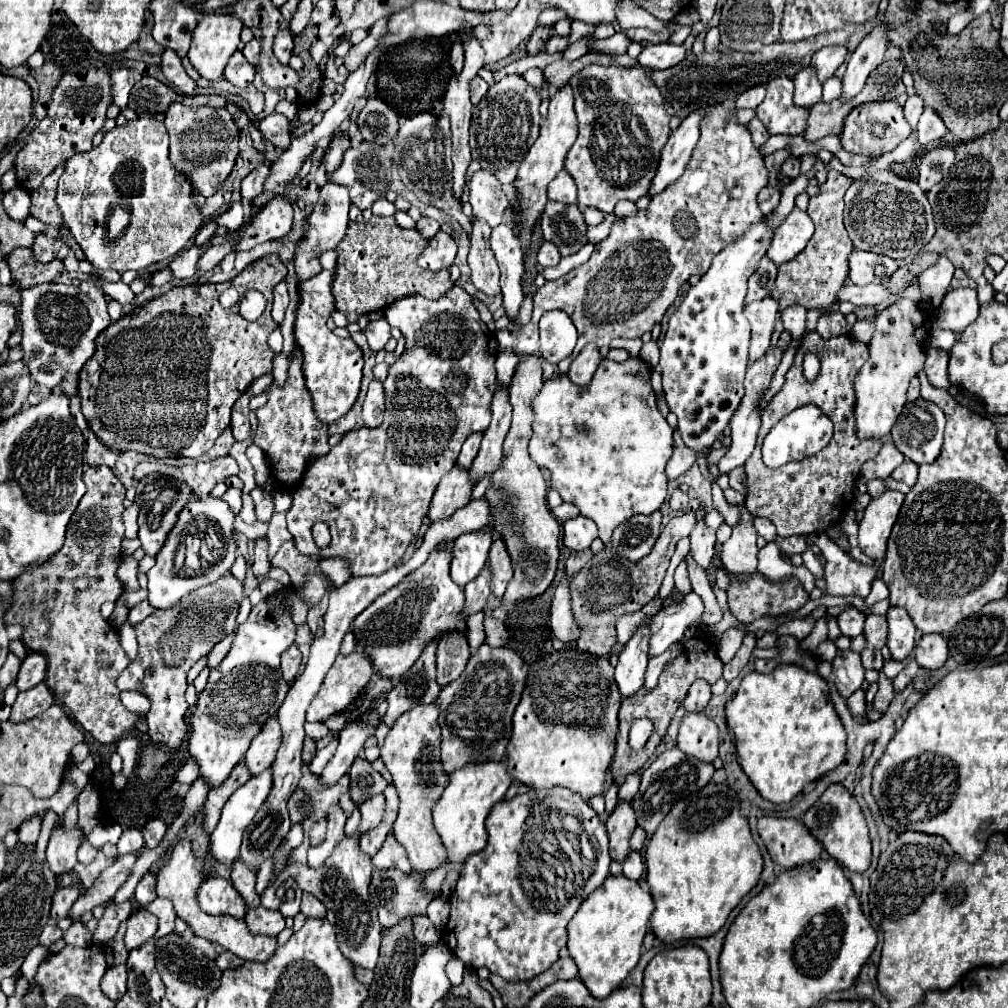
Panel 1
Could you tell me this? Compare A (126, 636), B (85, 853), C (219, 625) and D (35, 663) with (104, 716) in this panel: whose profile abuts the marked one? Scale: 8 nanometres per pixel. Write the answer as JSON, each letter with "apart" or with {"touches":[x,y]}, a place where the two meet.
{"A":{"touches":[122,646]},"B":"apart","C":{"touches":[120,675]},"D":{"touches":[44,658]}}

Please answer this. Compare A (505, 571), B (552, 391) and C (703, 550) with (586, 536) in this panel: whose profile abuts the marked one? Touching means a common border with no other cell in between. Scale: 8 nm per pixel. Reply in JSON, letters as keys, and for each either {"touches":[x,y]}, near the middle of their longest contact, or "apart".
{"A":"apart","B":{"touches":[592,520]},"C":"apart"}

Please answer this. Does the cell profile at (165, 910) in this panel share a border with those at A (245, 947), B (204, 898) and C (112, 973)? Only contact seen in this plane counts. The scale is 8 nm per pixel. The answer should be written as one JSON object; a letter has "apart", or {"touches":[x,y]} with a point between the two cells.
{"A":{"touches":[170,902]},"B":"apart","C":"apart"}

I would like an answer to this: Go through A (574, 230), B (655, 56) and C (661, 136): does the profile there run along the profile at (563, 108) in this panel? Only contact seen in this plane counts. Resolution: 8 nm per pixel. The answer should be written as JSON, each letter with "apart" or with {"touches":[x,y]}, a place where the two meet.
{"A":{"touches":[543,210]},"B":"apart","C":{"touches":[575,119]}}

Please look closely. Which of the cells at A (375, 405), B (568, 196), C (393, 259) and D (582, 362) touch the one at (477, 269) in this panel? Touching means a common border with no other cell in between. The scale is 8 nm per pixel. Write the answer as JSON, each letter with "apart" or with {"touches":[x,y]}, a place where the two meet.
{"A":"apart","B":"apart","C":"apart","D":"apart"}

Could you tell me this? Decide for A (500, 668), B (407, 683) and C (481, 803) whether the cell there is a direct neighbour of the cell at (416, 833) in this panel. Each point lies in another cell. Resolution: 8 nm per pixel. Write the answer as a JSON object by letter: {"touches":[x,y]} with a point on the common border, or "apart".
{"A":{"touches":[441,739]},"B":{"touches":[411,708]},"C":{"touches":[434,823]}}

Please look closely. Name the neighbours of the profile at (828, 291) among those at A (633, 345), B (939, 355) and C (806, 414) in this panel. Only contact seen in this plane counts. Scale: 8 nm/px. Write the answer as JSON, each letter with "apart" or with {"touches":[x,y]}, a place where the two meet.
{"A":"apart","B":"apart","C":"apart"}

